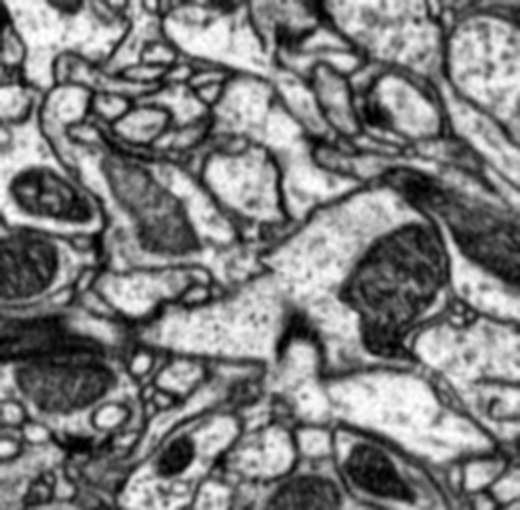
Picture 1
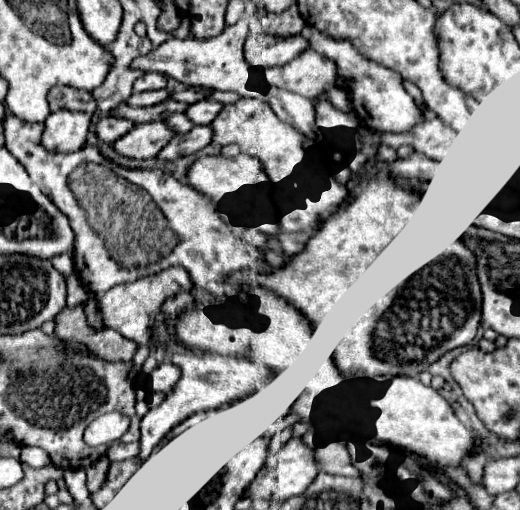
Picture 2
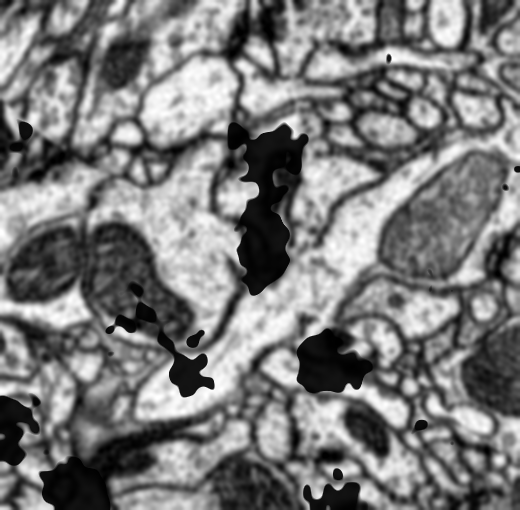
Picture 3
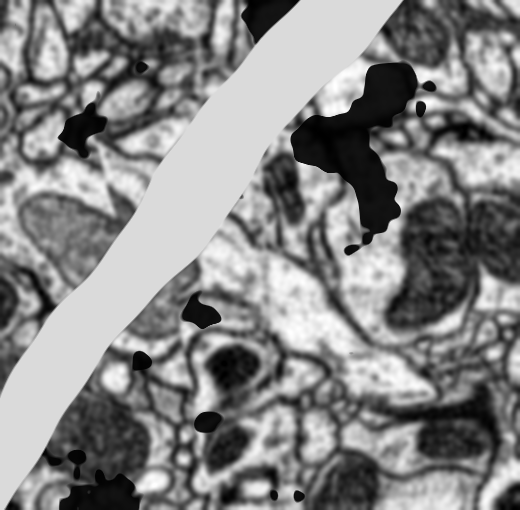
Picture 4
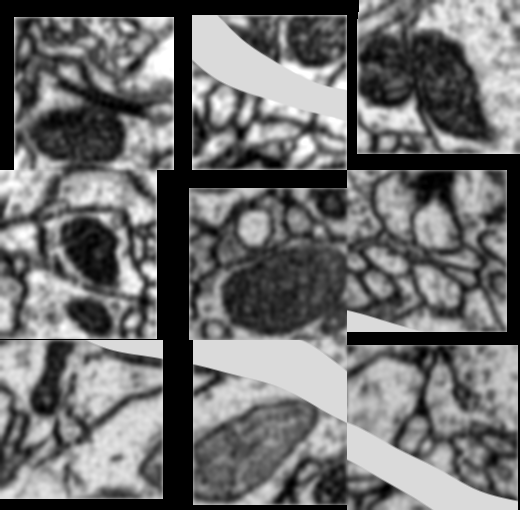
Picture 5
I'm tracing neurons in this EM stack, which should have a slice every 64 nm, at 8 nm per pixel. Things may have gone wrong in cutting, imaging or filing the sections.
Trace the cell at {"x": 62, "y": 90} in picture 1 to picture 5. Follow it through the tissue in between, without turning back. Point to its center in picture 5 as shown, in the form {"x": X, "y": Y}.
{"x": 438, "y": 291}

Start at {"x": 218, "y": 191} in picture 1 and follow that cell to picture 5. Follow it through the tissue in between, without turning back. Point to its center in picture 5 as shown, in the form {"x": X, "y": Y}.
{"x": 103, "y": 383}

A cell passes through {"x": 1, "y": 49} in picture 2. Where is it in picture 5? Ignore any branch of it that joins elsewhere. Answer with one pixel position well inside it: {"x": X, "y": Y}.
{"x": 487, "y": 175}

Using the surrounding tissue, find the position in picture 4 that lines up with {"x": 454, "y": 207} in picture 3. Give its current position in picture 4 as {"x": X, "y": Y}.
{"x": 77, "y": 236}

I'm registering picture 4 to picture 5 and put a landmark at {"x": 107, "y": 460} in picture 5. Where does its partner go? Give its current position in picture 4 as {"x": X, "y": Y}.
{"x": 230, "y": 263}

